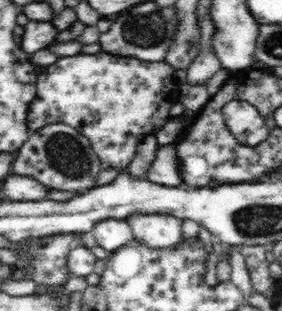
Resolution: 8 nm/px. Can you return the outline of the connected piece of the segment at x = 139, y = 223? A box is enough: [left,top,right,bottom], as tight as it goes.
[125,210,184,246]

